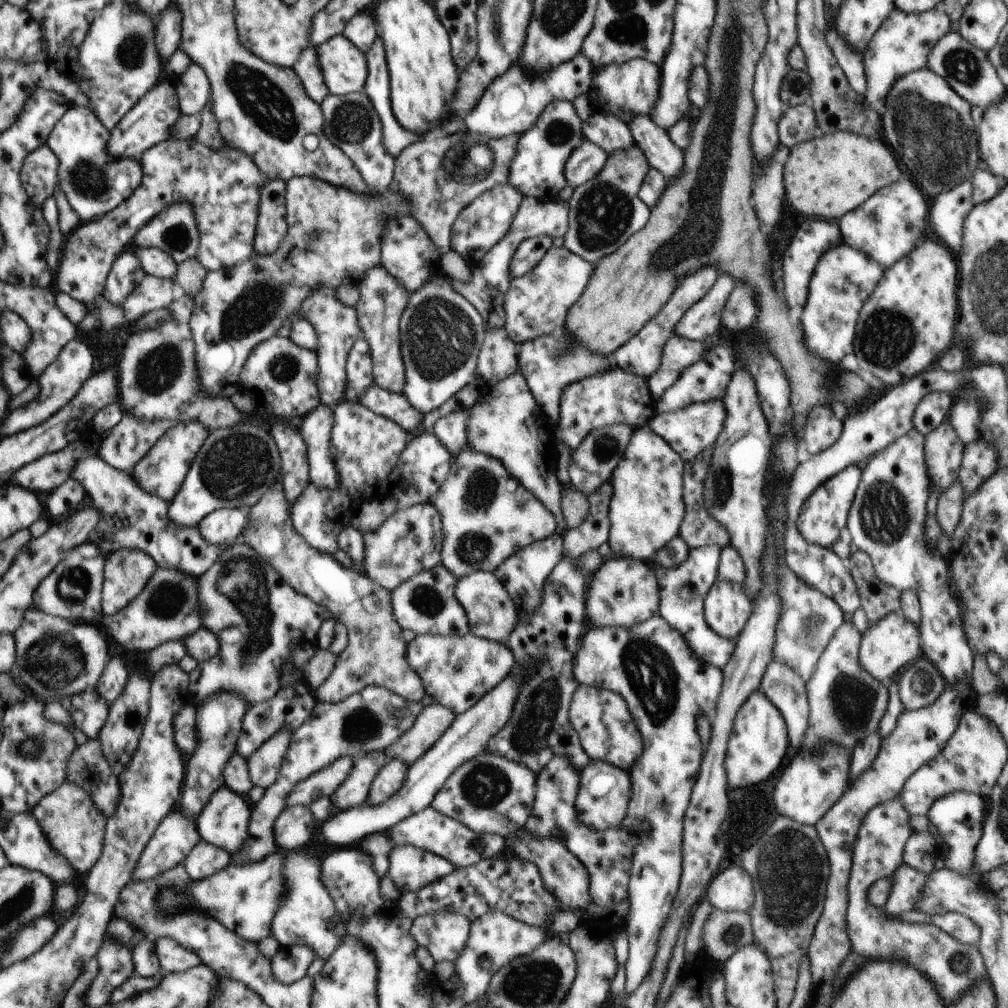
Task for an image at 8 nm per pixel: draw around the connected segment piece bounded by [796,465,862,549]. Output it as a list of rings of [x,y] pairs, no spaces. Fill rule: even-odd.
[[[848,466],[842,472],[838,472],[823,484],[820,484],[800,510],[800,516],[796,520],[796,528],[802,534],[802,538],[811,544],[818,544],[826,549],[831,549],[832,544],[840,538],[840,530],[846,527],[846,518],[854,500],[854,494],[860,485],[861,466]]]

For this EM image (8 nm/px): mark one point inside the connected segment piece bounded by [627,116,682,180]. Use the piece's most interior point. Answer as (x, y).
(660, 153)

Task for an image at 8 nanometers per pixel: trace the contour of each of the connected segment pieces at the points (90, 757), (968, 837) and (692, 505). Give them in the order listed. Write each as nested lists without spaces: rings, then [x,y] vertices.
[[[89,739],[70,756],[67,782],[84,788],[92,800],[96,800],[96,808],[100,808],[106,818],[116,812],[120,801],[119,780],[103,755],[98,739]]]
[[[950,792],[932,802],[927,816],[929,826],[937,833],[942,842],[948,845],[945,868],[958,871],[967,870],[974,860],[974,848],[982,838],[984,818],[986,818],[984,797],[974,792]]]
[[[706,448],[703,452],[700,452],[699,456],[690,463],[685,464],[684,473],[682,474],[682,500],[684,500],[684,520],[680,524],[680,530],[678,530],[678,537],[682,538],[688,548],[697,548],[707,545],[716,544],[717,546],[726,547],[730,545],[730,534],[726,532],[726,528],[710,516],[708,508],[704,506],[704,478],[708,474],[708,468],[710,468],[710,462],[712,462],[712,448]]]

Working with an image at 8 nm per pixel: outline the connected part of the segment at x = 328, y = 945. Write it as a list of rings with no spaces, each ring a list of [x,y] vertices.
[[[303,848],[286,854],[284,876],[290,888],[284,894],[286,898],[280,904],[280,910],[274,914],[271,936],[276,938],[281,947],[300,944],[300,946],[314,948],[316,956],[328,958],[334,954],[334,948],[342,944],[346,925],[342,922],[328,890],[324,888],[320,880],[320,866],[322,866],[322,861],[318,860],[314,854],[305,852]]]

